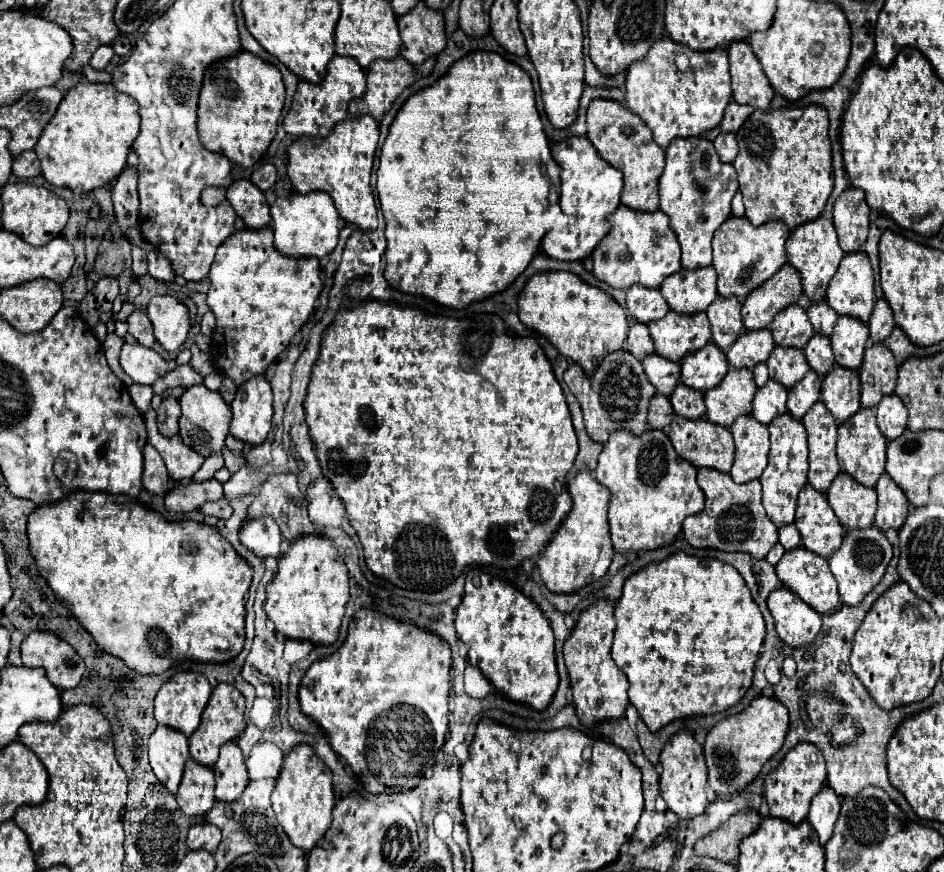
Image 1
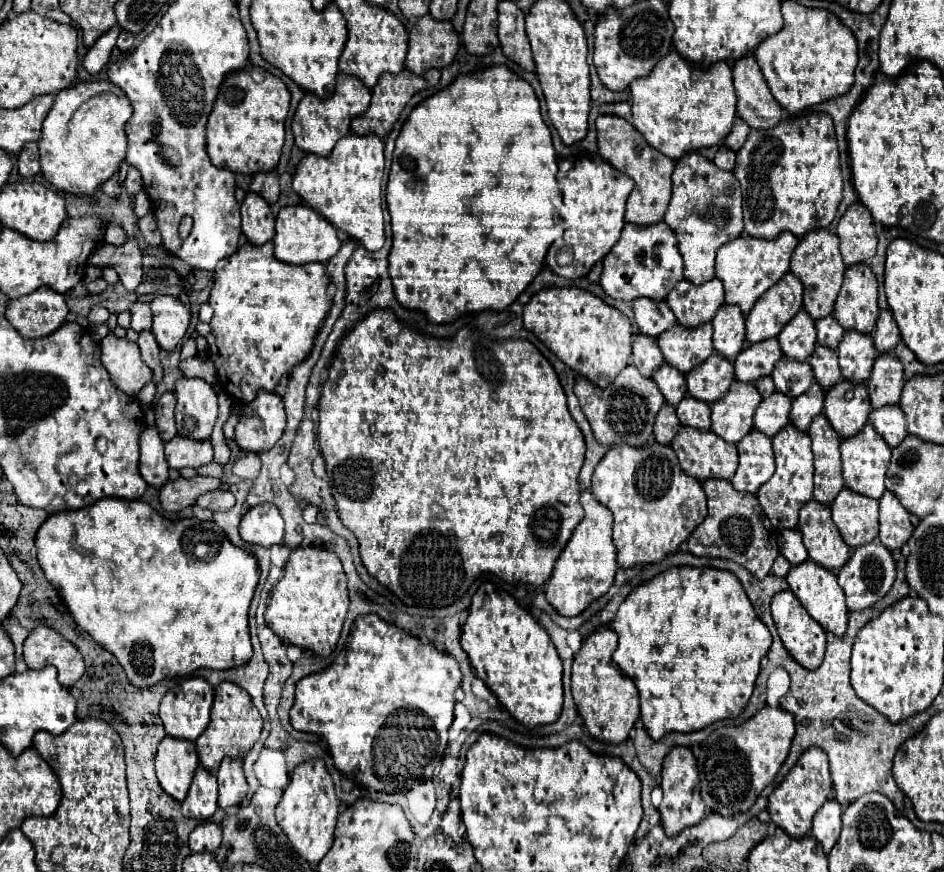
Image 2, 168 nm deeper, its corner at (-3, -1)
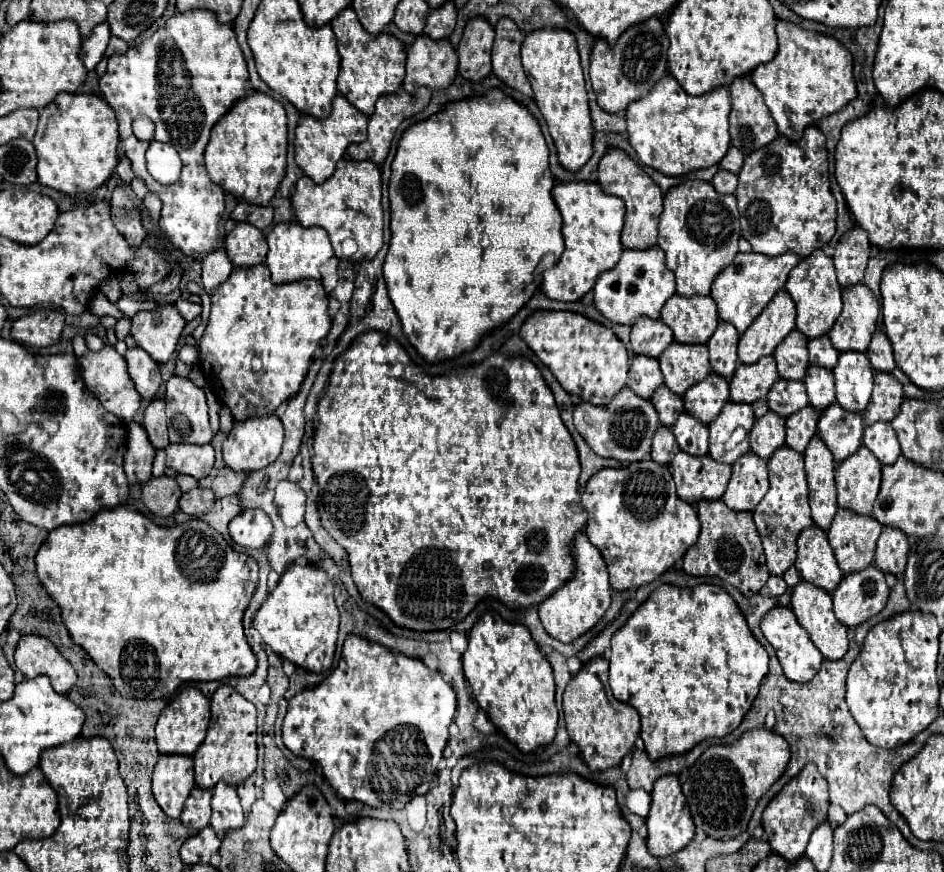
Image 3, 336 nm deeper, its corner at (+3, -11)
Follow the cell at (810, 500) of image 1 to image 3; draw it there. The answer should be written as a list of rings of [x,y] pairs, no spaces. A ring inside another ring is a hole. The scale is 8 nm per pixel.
[[[809,527],[797,537],[795,567],[803,581],[809,581],[825,591],[833,591],[843,579],[833,549],[827,543],[827,533],[821,527]]]

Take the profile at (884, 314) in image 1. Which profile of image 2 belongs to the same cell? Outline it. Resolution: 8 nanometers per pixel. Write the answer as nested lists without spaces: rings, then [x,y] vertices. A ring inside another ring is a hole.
[[[881,311],[877,327],[871,333],[871,337],[873,337],[875,349],[879,353],[891,353],[897,347],[897,343],[901,341],[901,335],[899,335],[899,327],[889,311]]]

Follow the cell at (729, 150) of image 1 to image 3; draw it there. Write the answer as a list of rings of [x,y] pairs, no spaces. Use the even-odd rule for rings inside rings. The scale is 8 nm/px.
[[[719,169],[711,183],[713,183],[713,187],[719,193],[735,193],[735,189],[737,189],[737,175],[733,175],[731,171],[721,171]]]

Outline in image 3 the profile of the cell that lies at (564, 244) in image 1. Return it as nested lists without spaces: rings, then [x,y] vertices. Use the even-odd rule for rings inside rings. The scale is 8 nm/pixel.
[[[571,181],[557,183],[551,191],[561,217],[565,249],[559,261],[543,273],[541,291],[557,301],[579,301],[589,289],[593,289],[599,273],[613,269],[619,261],[623,245],[619,241],[625,217],[625,205],[617,195],[605,195],[597,181]]]

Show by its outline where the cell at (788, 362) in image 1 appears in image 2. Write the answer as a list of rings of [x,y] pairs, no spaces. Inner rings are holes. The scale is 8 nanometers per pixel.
[[[781,357],[771,377],[775,381],[775,389],[791,399],[805,393],[813,383],[811,365],[807,361],[801,363],[801,361],[791,361],[787,357]]]

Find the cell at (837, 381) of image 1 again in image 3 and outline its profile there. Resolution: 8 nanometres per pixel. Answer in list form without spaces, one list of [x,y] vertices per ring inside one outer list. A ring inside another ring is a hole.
[[[839,403],[829,405],[817,423],[823,443],[833,453],[835,461],[843,461],[853,455],[863,439],[863,419],[861,413],[851,413],[839,407]]]

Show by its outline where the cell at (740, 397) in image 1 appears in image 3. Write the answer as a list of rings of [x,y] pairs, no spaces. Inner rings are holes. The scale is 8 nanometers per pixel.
[[[725,403],[721,415],[717,415],[717,419],[713,423],[709,423],[709,455],[715,461],[721,463],[735,463],[741,455],[745,455],[749,451],[749,439],[741,441],[735,447],[727,447],[731,433],[737,427],[745,427],[745,431],[749,431],[755,423],[755,415],[751,405],[747,403]]]

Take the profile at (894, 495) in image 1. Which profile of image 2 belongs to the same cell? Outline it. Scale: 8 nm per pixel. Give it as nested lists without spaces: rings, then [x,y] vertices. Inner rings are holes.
[[[885,491],[879,503],[881,503],[881,513],[879,513],[881,531],[877,539],[891,551],[901,549],[913,533],[913,525],[909,521],[911,515],[901,503],[897,503],[897,497],[891,495],[891,491]]]

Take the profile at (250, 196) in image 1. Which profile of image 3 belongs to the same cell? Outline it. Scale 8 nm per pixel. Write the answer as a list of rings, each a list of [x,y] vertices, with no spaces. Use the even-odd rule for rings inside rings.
[[[237,223],[235,229],[225,237],[225,251],[233,265],[251,267],[265,261],[267,239],[251,223]]]

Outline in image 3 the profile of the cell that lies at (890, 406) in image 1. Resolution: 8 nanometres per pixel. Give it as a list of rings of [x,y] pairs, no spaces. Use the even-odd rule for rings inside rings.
[[[879,421],[879,423],[867,425],[865,433],[863,433],[863,443],[865,443],[865,447],[869,447],[869,451],[883,465],[895,463],[897,457],[901,455],[901,447],[899,447],[897,435],[895,435],[891,423],[887,423],[887,421]]]

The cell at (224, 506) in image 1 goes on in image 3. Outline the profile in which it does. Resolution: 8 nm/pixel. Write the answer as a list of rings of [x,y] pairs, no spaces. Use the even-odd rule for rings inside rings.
[[[197,487],[197,489],[191,489],[191,491],[183,493],[183,497],[179,501],[179,509],[183,513],[199,517],[205,511],[209,511],[209,507],[213,507],[213,501],[215,501],[215,493],[211,489]]]

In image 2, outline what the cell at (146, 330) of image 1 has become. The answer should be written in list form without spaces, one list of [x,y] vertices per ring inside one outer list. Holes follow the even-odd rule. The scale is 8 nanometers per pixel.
[[[143,331],[139,333],[139,339],[137,339],[137,345],[141,349],[141,357],[143,357],[143,363],[147,367],[151,367],[153,371],[153,383],[159,385],[161,379],[163,379],[163,367],[161,367],[161,361],[159,361],[159,345],[153,337],[151,331]]]

